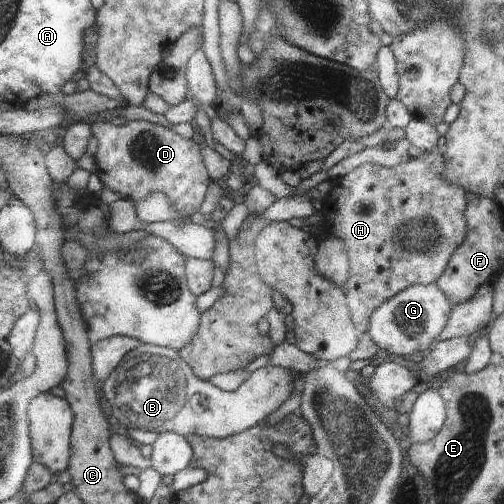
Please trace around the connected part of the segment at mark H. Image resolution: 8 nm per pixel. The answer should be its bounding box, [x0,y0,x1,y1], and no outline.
[319,149,472,334]

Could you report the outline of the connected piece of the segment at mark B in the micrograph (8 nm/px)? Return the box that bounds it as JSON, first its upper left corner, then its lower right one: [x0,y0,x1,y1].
[96,343,302,439]

